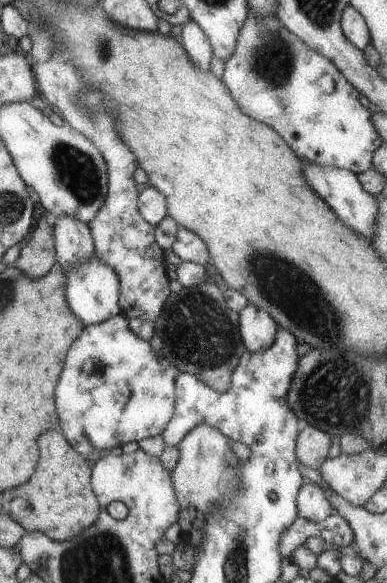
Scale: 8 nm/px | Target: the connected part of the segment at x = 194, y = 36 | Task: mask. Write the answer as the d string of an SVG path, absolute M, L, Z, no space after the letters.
M189 19L181 25L181 47L196 69L208 70L212 57L212 48L199 25Z

